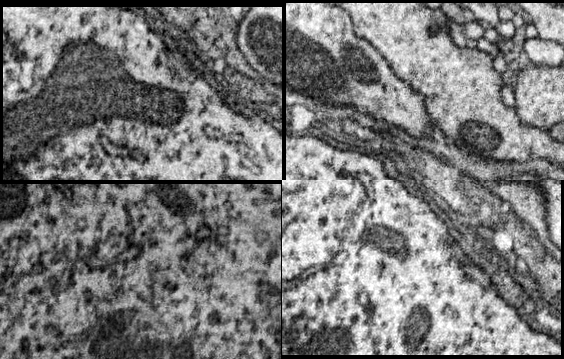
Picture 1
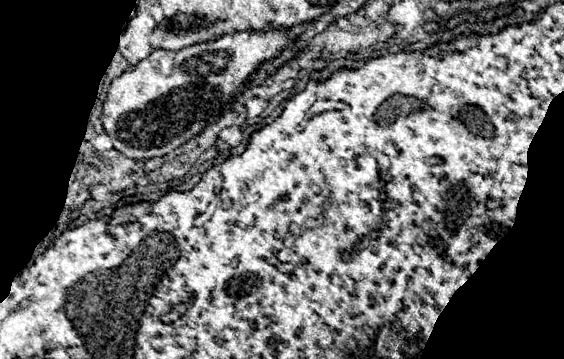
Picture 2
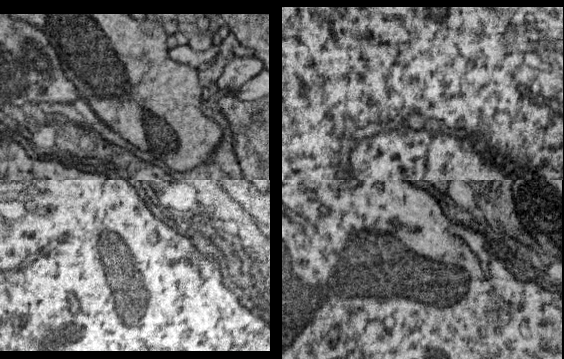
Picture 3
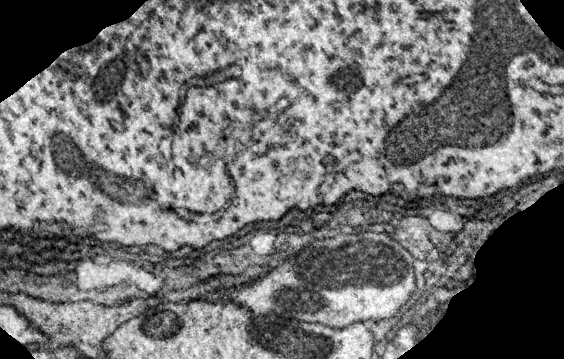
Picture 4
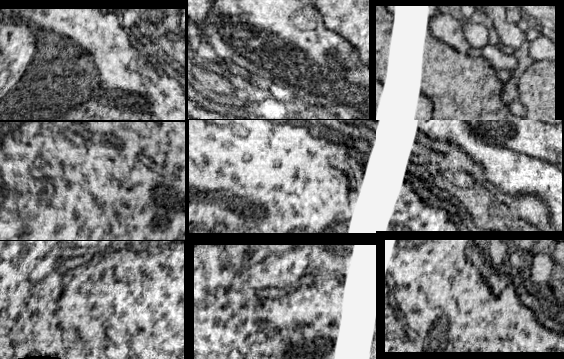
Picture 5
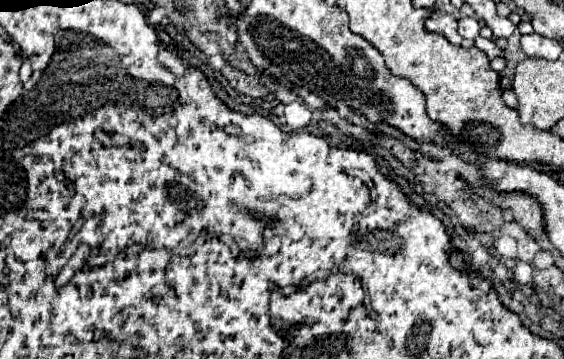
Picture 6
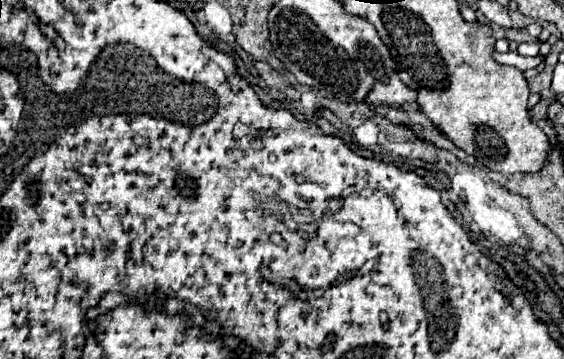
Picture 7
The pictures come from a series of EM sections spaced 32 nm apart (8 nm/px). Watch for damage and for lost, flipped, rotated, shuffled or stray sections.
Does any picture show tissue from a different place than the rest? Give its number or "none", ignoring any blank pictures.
none

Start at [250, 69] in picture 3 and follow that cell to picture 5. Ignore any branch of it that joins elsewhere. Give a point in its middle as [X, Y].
[542, 50]

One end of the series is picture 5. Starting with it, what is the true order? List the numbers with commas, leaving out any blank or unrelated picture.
5, 6, 1, 2, 4, 7, 3

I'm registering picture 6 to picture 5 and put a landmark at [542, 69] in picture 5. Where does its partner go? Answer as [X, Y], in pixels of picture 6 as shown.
[535, 62]

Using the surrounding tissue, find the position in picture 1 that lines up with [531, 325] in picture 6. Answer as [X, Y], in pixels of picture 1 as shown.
[527, 320]

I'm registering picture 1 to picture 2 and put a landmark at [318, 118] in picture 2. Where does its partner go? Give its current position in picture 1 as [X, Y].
[349, 180]

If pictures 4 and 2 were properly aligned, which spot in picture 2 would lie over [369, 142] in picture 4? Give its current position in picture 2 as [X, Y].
[193, 239]

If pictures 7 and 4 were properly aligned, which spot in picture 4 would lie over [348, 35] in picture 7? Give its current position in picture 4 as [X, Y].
[343, 301]

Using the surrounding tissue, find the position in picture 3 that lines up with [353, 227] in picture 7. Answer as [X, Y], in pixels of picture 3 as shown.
[36, 209]

